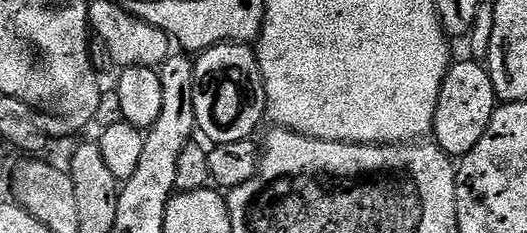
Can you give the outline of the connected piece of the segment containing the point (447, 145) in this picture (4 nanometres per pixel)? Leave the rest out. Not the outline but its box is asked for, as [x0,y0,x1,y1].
[432,63,499,157]

